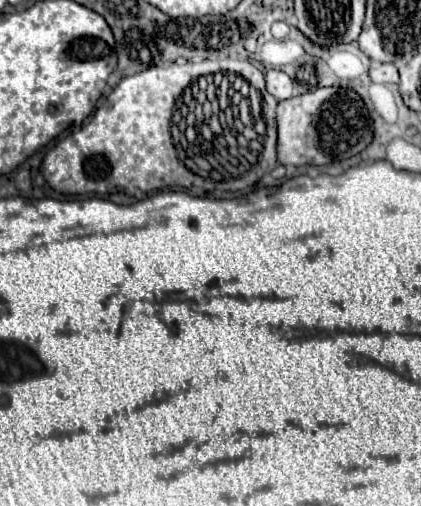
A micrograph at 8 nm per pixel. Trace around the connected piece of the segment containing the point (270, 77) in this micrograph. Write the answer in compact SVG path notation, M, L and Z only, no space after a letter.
M267 70L265 72L265 82L267 82L267 92L275 96L277 100L287 100L293 96L293 82L291 78L281 72L281 70Z

